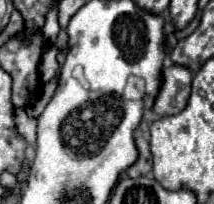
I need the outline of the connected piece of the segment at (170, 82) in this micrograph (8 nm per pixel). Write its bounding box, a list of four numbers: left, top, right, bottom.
[153,64,193,116]

